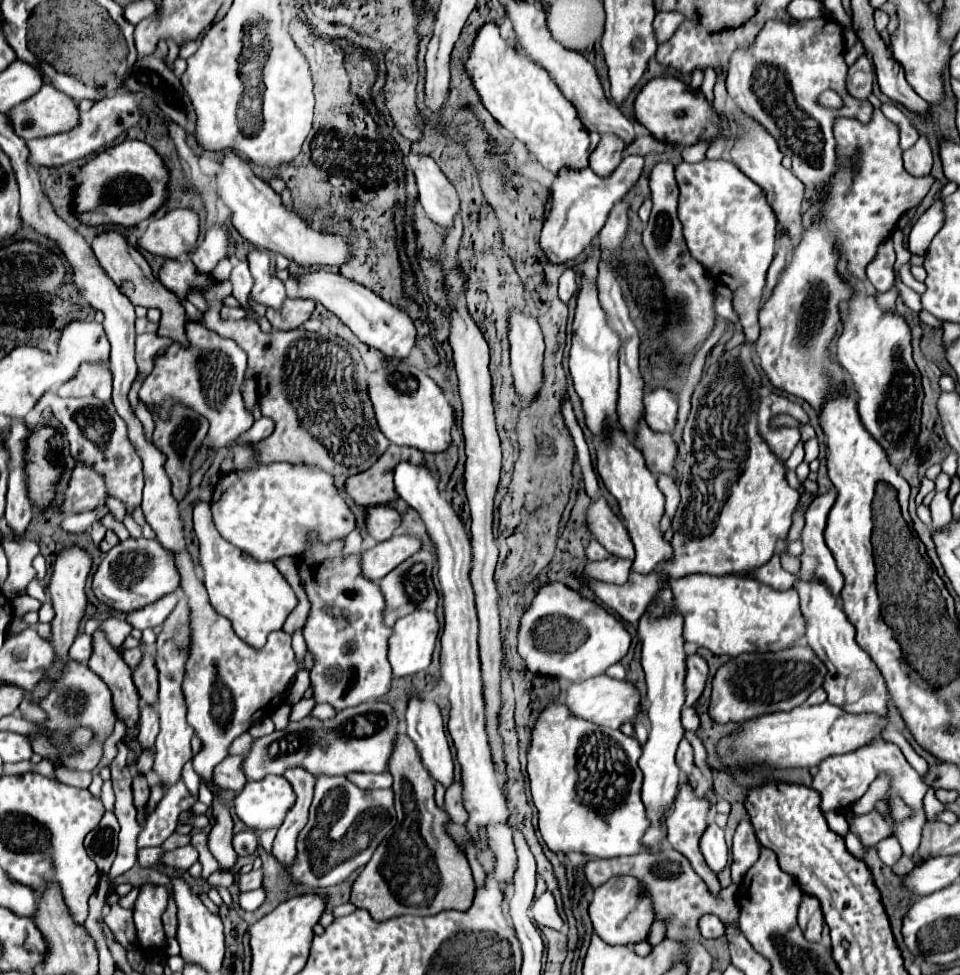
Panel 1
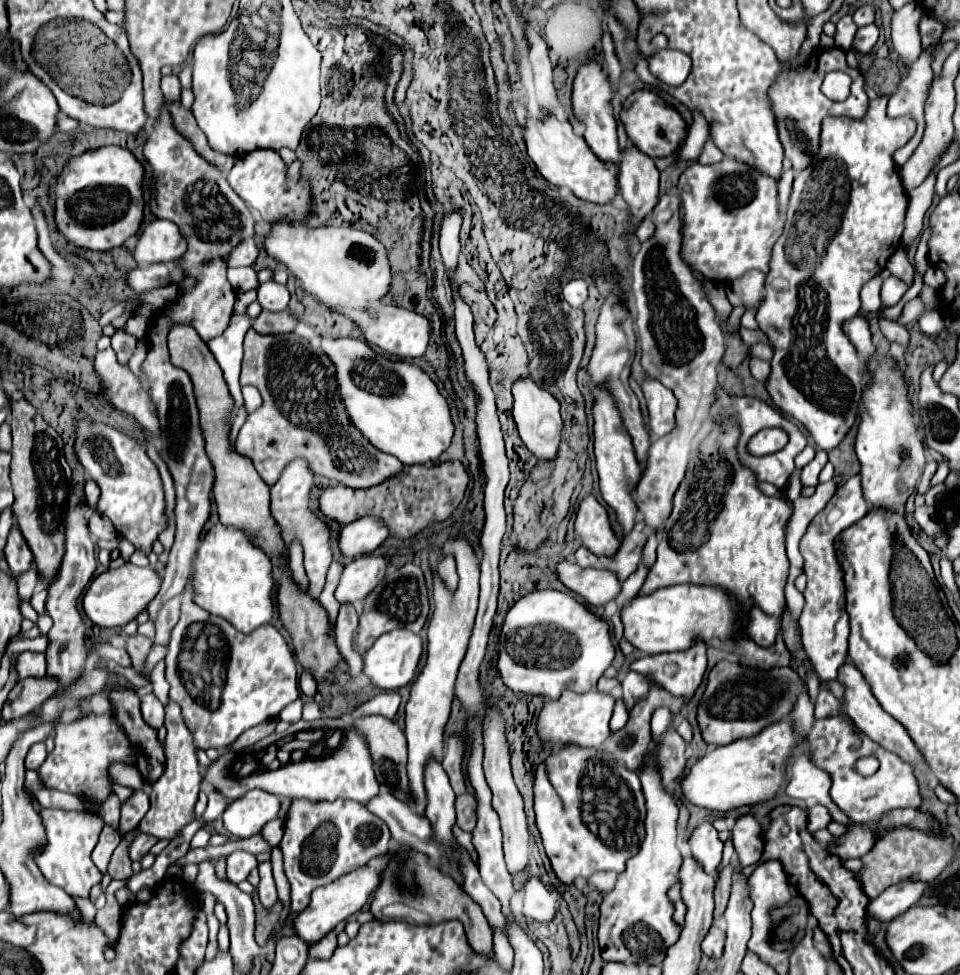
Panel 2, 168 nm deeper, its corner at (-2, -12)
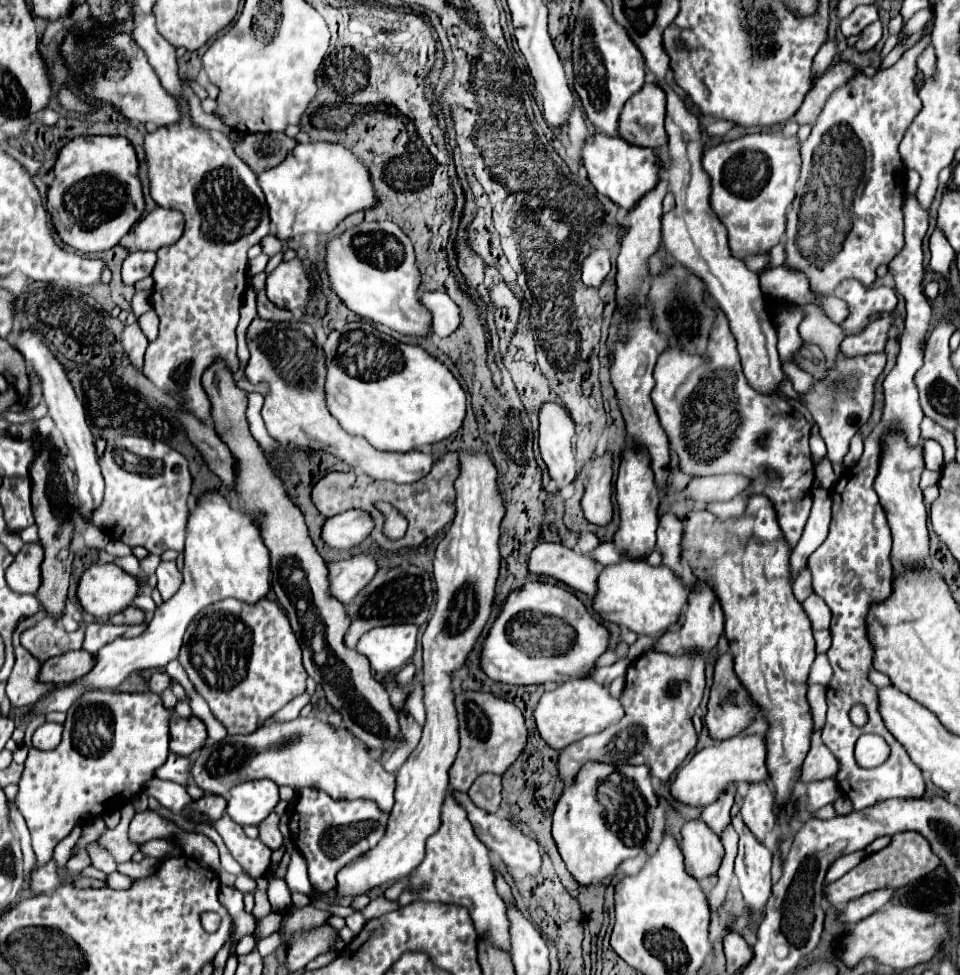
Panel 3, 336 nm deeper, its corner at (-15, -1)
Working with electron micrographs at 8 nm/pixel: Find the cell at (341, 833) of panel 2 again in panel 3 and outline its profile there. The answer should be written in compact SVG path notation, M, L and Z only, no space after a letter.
M300 789L290 815L290 839L308 863L314 889L328 893L336 887L338 871L358 855L370 851L382 837L388 815L372 801L334 801L322 789Z

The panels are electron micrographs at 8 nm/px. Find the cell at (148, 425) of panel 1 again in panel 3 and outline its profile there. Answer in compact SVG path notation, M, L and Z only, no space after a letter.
M154 309L144 313L139 319L138 323L143 333L148 338L149 342L154 341L158 335L159 330L159 317Z

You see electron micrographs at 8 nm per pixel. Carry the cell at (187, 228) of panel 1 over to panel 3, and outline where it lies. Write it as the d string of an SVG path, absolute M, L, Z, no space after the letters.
M156 207L134 225L134 245L140 251L156 251L180 239L184 217L180 211Z

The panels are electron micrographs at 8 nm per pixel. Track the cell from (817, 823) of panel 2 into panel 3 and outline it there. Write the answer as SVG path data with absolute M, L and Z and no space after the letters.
M822 779L822 781L812 781L808 783L808 801L812 809L820 809L840 797L838 785L834 779Z

